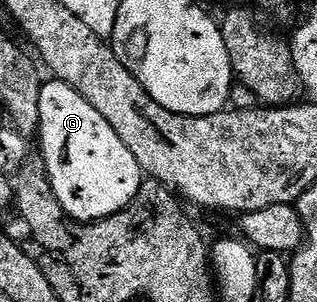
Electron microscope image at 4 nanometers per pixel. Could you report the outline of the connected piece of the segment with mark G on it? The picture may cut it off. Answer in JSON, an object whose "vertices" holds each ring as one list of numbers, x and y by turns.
{"vertices":[[51,78,44,83,39,103,37,140,43,143,41,155,53,194,71,219,80,222,104,220,127,208,139,193,145,173,139,169,137,158,117,138,117,130,67,84]]}

